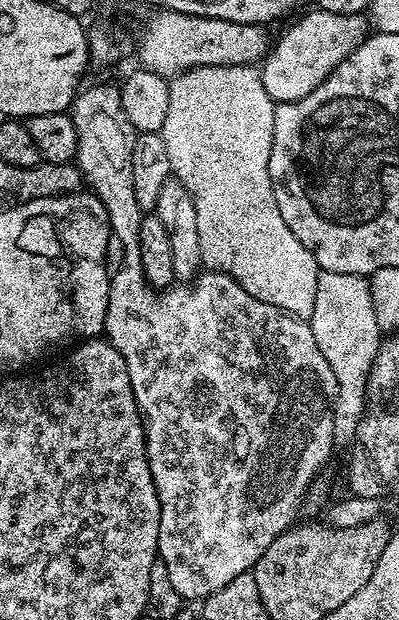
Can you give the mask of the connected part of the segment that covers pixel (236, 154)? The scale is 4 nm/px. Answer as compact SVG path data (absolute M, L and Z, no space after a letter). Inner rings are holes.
M257 66L249 67L193 67L191 71L181 72L169 80L168 117L164 117L164 125L160 132L165 147L168 149L168 161L173 178L178 179L192 193L192 201L196 201L196 226L200 232L200 249L202 262L211 271L223 271L236 280L252 297L264 301L273 307L279 307L287 315L296 319L309 320L312 309L316 305L316 281L320 270L316 257L288 229L284 217L280 217L280 205L276 205L276 193L272 189L272 177L268 177L268 157L272 153L272 133L274 132L274 109L276 103L270 99L264 89L261 70Z

